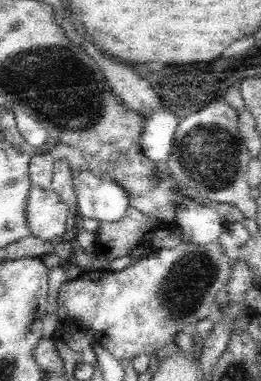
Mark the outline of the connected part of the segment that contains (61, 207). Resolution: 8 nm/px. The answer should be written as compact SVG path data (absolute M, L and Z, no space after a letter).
M31 186L26 198L26 219L30 234L55 243L56 246L68 232L66 218L68 205L52 189Z

